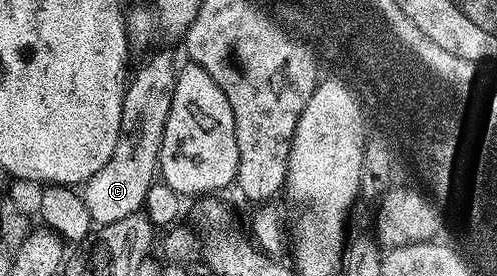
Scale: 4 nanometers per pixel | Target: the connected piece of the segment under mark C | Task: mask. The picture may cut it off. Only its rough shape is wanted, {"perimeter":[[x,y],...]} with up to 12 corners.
{"perimeter":[[167,53],[126,83],[119,142],[83,186],[94,225],[144,209],[176,81]]}

